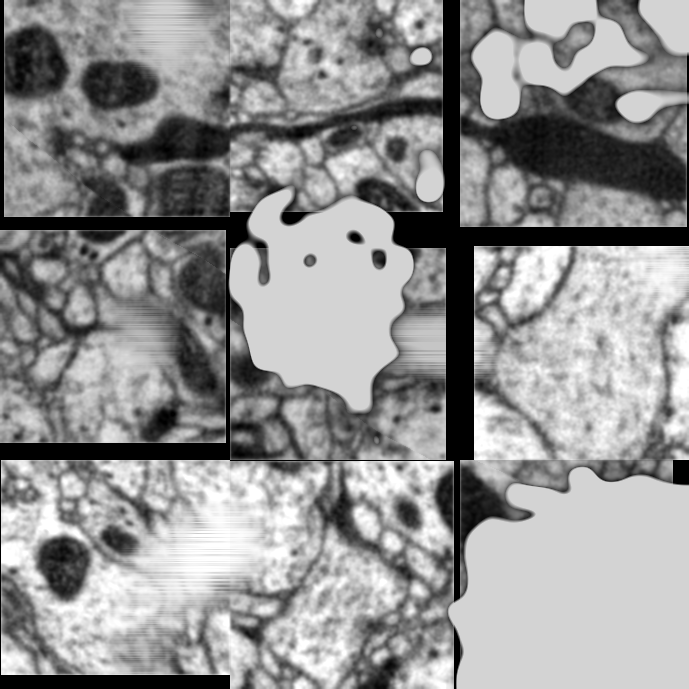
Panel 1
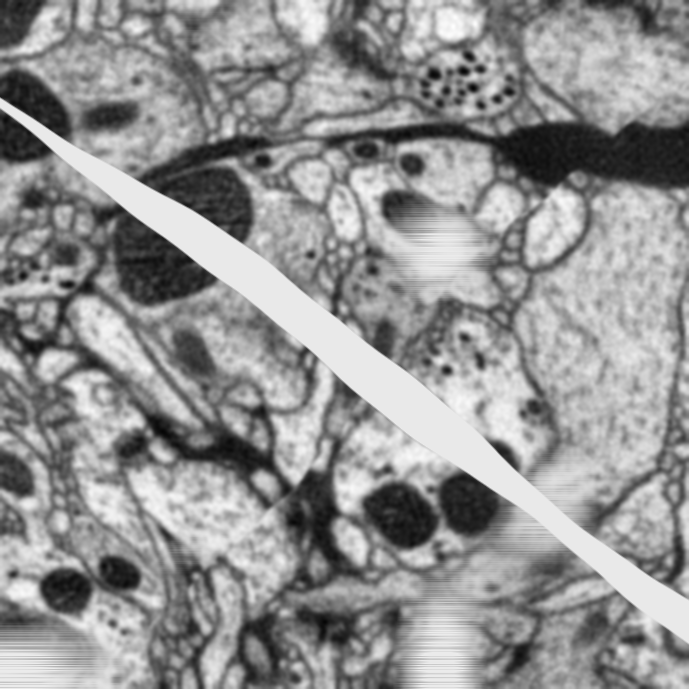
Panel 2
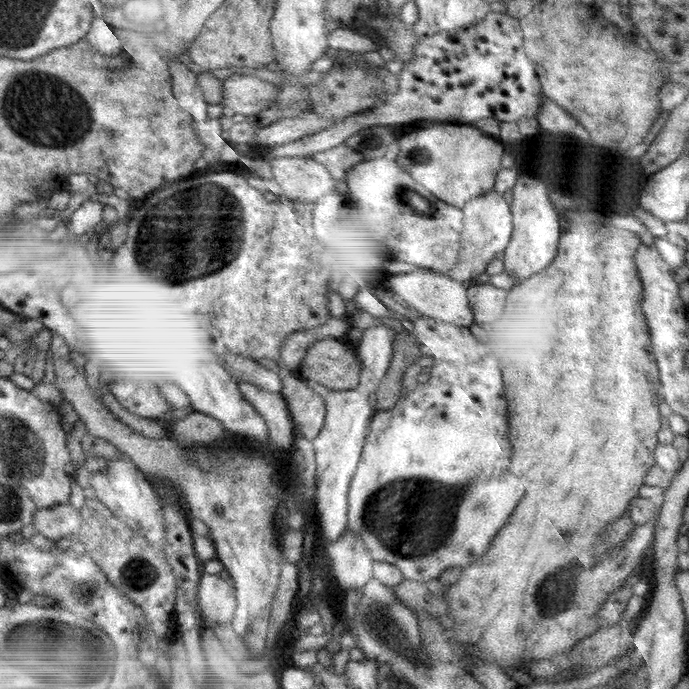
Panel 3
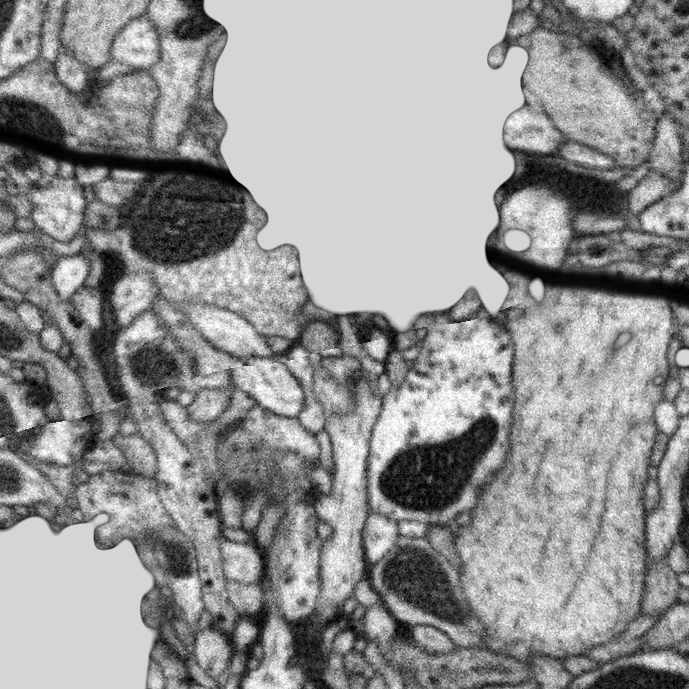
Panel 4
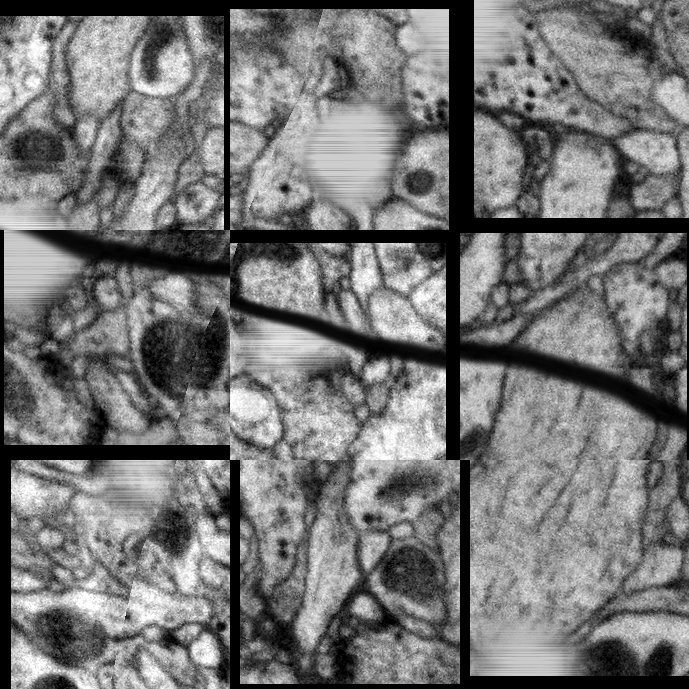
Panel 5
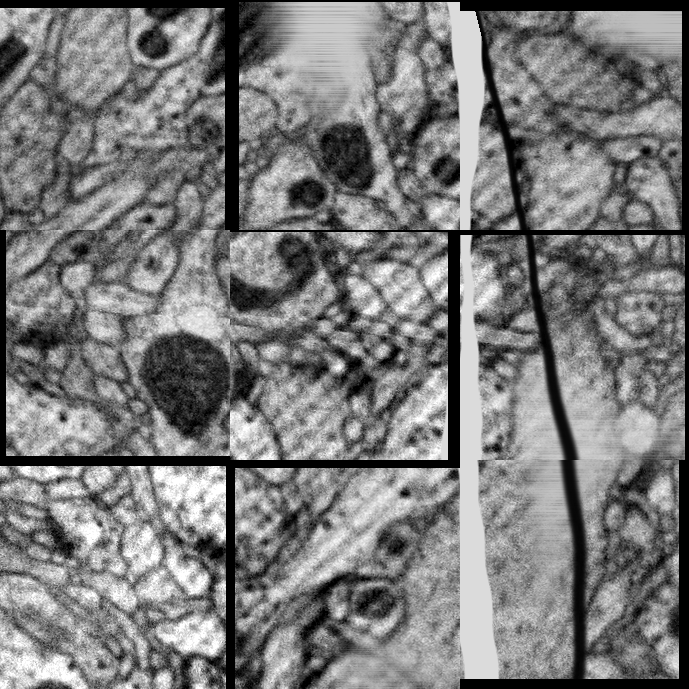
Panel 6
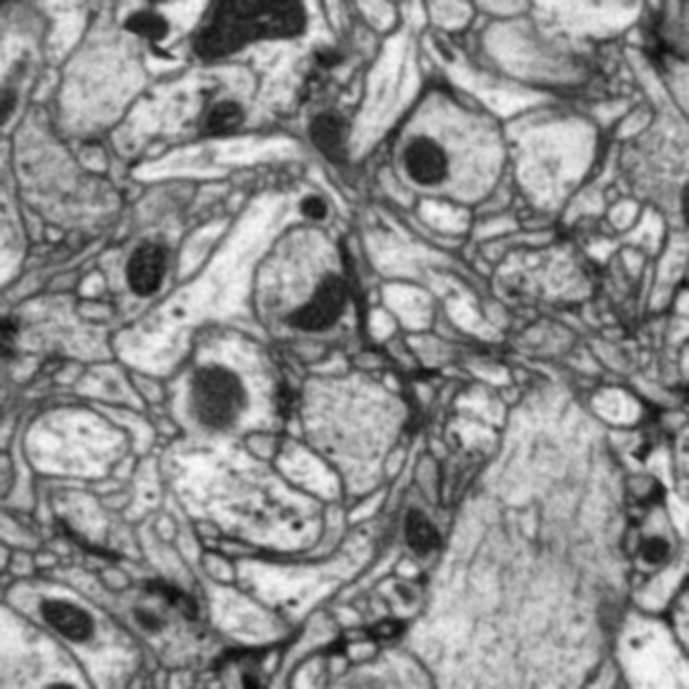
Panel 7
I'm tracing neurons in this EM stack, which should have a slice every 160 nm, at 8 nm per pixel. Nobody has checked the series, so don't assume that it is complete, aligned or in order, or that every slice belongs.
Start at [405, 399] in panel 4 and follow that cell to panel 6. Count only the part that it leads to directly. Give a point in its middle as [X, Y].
[431, 428]

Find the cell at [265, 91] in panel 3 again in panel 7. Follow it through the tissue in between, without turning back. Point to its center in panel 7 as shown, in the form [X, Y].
[237, 107]

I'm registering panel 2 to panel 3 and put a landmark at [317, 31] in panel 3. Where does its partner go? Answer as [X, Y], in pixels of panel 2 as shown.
[320, 35]

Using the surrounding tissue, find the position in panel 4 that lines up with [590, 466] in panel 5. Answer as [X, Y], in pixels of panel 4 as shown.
[586, 489]

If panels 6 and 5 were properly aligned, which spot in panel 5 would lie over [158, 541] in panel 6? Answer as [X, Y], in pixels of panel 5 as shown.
[188, 513]

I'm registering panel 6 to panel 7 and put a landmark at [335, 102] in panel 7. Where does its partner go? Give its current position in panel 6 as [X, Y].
[349, 123]

